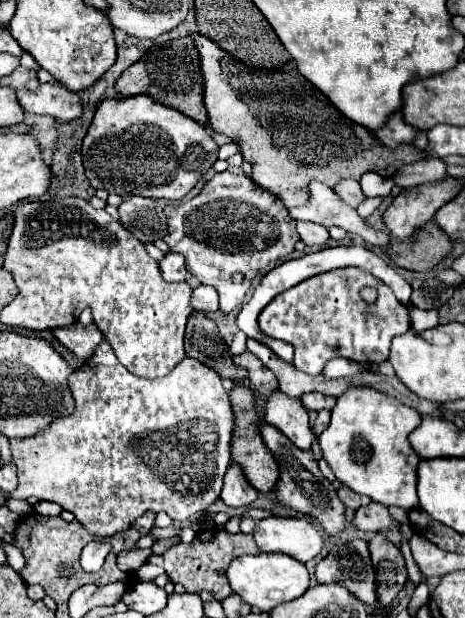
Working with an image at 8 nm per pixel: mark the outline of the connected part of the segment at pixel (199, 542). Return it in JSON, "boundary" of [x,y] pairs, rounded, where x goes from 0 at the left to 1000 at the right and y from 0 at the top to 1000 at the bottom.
{"boundary":[[[460,854],[422,864],[422,871],[409,880],[383,880],[357,890],[348,900],[323,900],[323,913],[340,913],[357,922],[366,939],[374,945],[391,945],[404,958],[404,951],[443,951],[456,958],[456,964],[473,974],[499,961],[490,935],[486,935],[486,919],[499,909],[499,903],[516,900],[520,893],[529,896],[555,896],[555,883],[538,864],[490,864],[482,854]]]}

